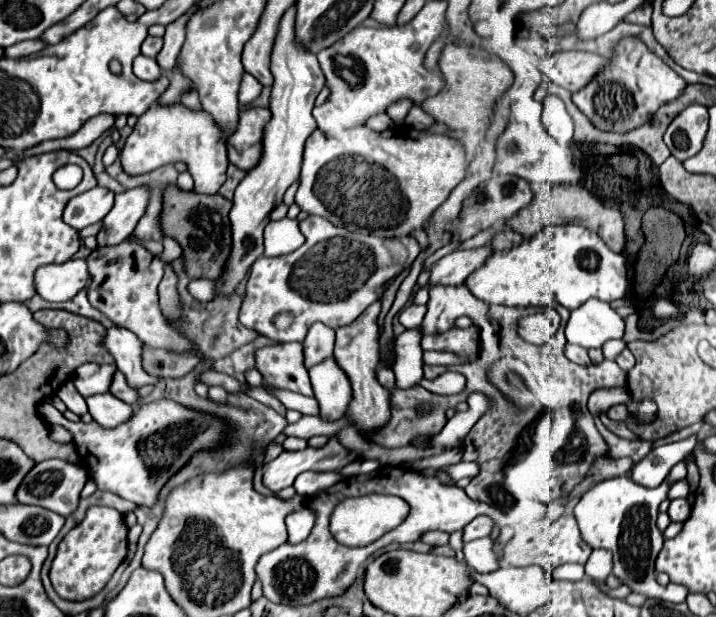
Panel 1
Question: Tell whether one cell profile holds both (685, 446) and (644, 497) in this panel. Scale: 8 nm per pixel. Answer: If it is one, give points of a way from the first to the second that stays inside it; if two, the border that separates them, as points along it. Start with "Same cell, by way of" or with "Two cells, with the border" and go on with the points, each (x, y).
Two cells, with the border (630, 477), (637, 484), (641, 484), (641, 486), (654, 488), (661, 485), (661, 482), (678, 463), (684, 461)

